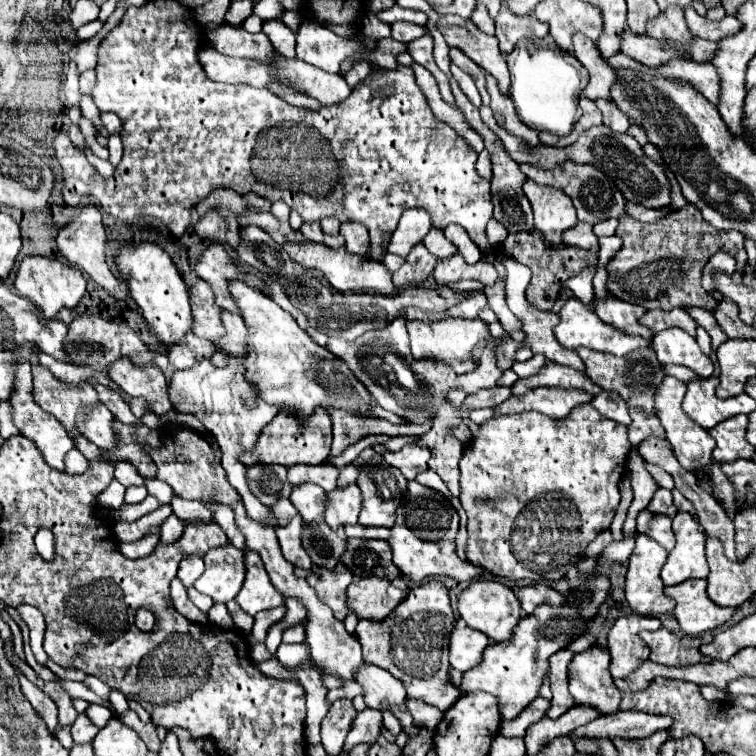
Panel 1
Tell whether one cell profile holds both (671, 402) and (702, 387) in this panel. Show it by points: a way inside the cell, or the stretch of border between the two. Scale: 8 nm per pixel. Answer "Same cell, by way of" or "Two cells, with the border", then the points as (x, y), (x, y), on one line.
Two cells, with the border (686, 383), (687, 391), (681, 402), (683, 412), (693, 422), (708, 429)

